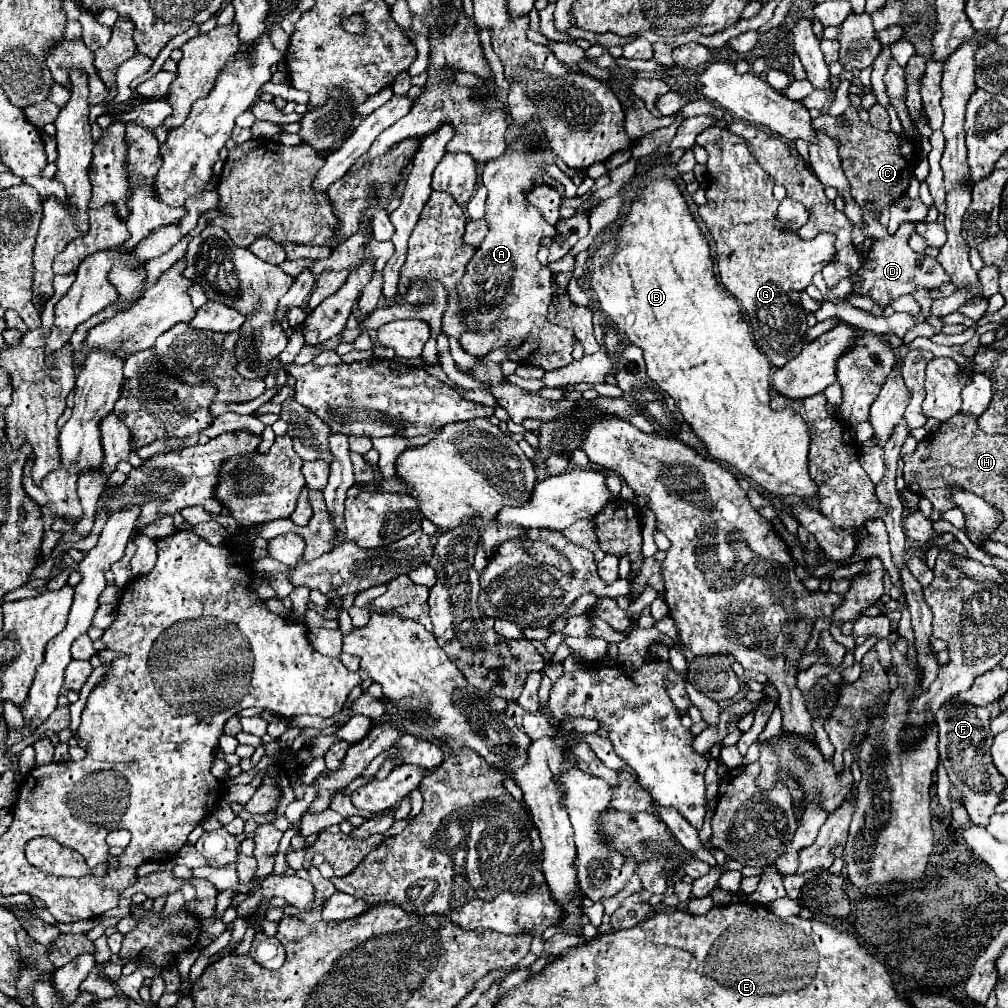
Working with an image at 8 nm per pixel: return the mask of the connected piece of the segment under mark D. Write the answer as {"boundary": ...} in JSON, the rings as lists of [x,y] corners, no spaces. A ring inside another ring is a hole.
{"boundary":[[[861,206],[861,210],[863,210],[863,218],[867,218],[867,236],[873,238],[875,242],[871,246],[869,260],[863,262],[861,270],[855,274],[855,280],[857,280],[855,290],[859,294],[871,296],[875,302],[881,304],[881,308],[885,308],[891,298],[899,298],[903,294],[911,294],[911,292],[921,290],[921,288],[933,290],[933,288],[939,288],[941,284],[951,282],[949,274],[941,270],[941,266],[939,266],[939,262],[935,262],[935,258],[913,252],[909,248],[907,240],[909,240],[909,234],[913,230],[913,226],[909,222],[901,224],[901,228],[897,230],[895,236],[889,236],[887,228],[881,226],[881,222],[877,218],[871,218],[871,206]],[[861,276],[863,276],[863,286],[859,282]]]}

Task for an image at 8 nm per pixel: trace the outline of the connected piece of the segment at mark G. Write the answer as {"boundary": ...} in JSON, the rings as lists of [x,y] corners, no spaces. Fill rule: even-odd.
{"boundary":[[[707,128],[697,136],[697,142],[709,152],[707,174],[709,184],[705,190],[707,204],[699,206],[699,218],[707,234],[715,242],[717,270],[723,286],[739,300],[745,310],[755,344],[763,348],[771,364],[777,368],[785,366],[803,348],[803,336],[807,332],[807,312],[801,306],[801,292],[811,284],[811,278],[821,272],[835,258],[835,234],[819,234],[813,240],[801,240],[795,232],[781,232],[775,226],[779,202],[773,196],[773,178],[757,164],[755,156],[749,152],[745,138],[731,134],[727,128]]]}

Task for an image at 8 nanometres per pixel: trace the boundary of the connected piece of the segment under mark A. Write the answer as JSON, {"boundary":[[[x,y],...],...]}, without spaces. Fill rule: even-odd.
{"boundary":[[[531,132],[531,138],[517,140],[503,158],[491,160],[483,168],[481,180],[489,190],[485,208],[489,234],[457,282],[459,310],[465,314],[465,332],[459,336],[459,346],[475,358],[505,348],[507,358],[517,364],[555,370],[573,362],[573,332],[547,320],[551,270],[537,260],[537,250],[545,236],[555,238],[557,231],[525,196],[525,190],[533,186],[545,166],[545,152],[535,136],[537,134]]]}

